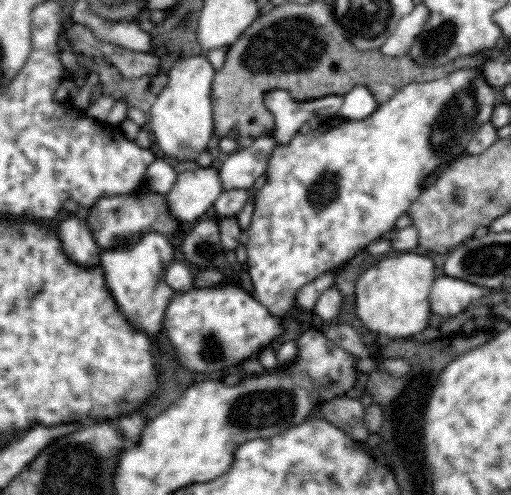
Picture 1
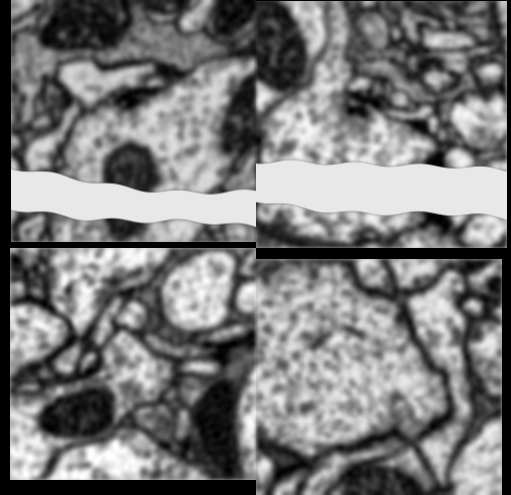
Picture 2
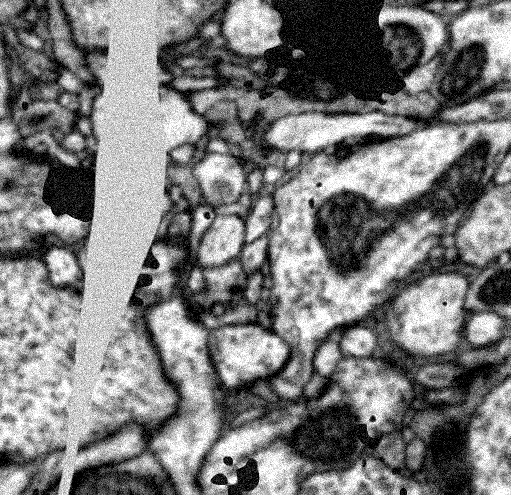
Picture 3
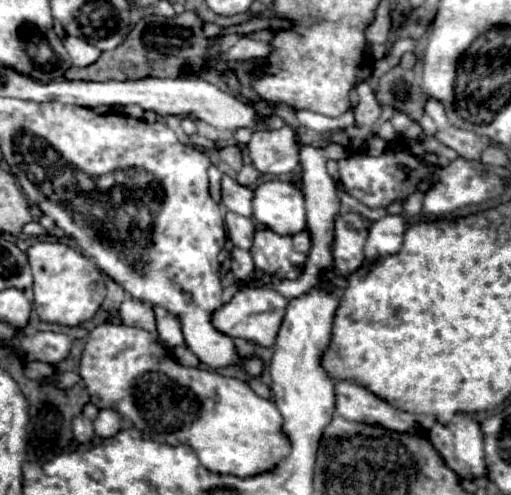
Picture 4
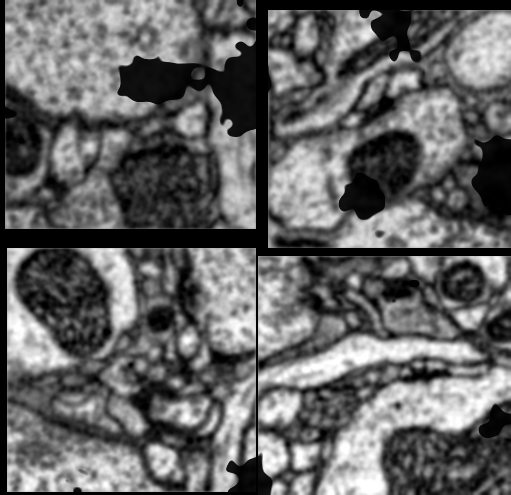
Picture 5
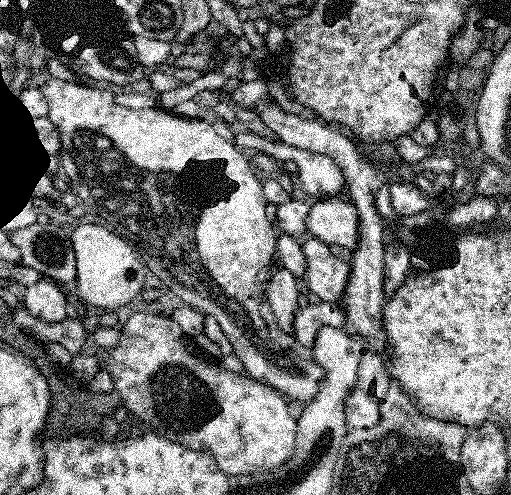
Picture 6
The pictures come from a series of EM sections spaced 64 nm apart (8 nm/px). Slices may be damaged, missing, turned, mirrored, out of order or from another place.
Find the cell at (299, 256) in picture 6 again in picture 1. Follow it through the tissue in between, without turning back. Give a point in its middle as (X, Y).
(230, 203)

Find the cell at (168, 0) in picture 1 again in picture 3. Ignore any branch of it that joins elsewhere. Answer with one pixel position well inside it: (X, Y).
(212, 30)

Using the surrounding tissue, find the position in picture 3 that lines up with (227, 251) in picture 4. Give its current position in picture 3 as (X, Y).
(263, 282)

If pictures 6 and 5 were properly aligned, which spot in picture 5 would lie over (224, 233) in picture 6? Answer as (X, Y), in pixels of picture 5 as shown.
(364, 486)

